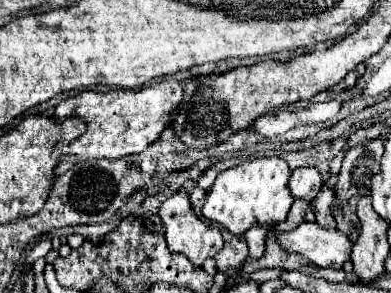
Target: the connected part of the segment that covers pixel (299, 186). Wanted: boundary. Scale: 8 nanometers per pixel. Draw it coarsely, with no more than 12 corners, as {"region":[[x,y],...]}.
{"region":[[314,167],[292,171],[288,189],[306,203],[316,199],[322,177]]}

